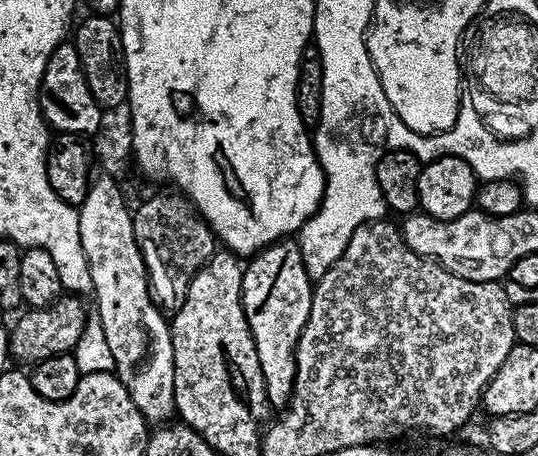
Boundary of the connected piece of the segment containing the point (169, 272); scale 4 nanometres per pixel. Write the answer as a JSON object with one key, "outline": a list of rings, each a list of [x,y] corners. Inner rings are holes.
{"outline":[[[180,192],[157,193],[154,197],[149,197],[141,206],[132,210],[134,235],[138,243],[138,249],[145,260],[145,267],[148,273],[148,283],[152,292],[158,298],[174,297],[180,299],[184,297],[191,279],[201,268],[213,258],[214,253],[218,252],[219,242],[213,236],[213,229],[203,220],[196,208]]]}

